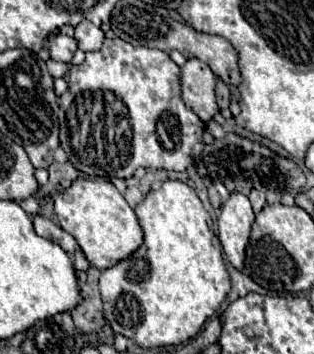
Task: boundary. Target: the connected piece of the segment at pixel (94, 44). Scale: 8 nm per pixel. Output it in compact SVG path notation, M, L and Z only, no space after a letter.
M83 21L75 27L75 39L79 43L79 49L87 53L87 51L99 51L105 35L99 27L91 25L91 21Z

